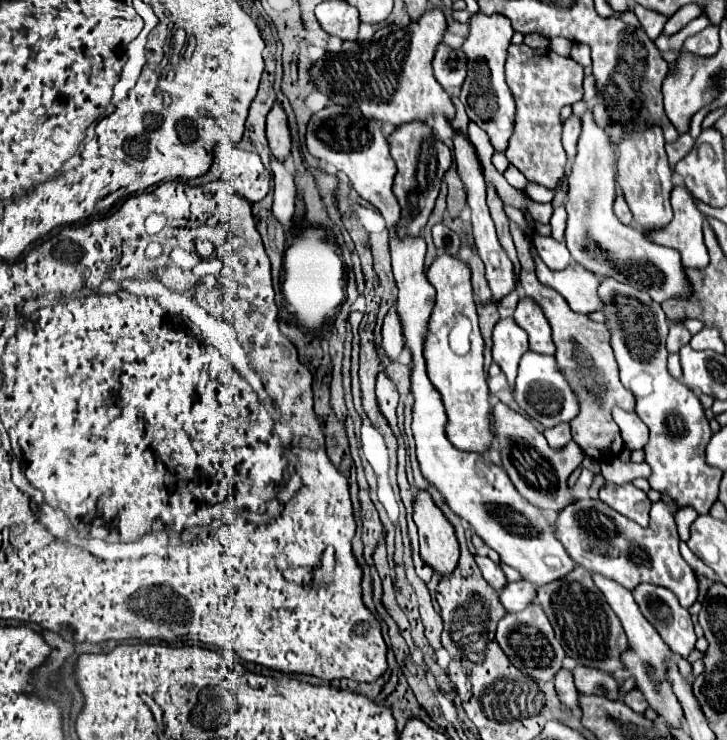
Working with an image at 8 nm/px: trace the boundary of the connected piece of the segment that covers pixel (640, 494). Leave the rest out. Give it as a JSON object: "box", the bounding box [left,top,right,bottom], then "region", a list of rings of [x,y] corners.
{"box":[599,483,651,527],"region":[[[607,483],[599,491],[599,499],[619,511],[621,515],[633,519],[635,523],[647,527],[649,523],[649,511],[651,511],[651,501],[645,491],[637,489],[633,483]]]}

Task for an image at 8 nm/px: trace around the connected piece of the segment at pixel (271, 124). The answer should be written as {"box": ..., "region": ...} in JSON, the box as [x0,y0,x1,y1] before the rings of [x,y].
{"box":[267,105,291,163],"region":[[[273,105],[273,109],[267,115],[267,141],[269,141],[269,149],[271,155],[285,163],[291,155],[291,135],[287,129],[287,117],[281,105]]]}

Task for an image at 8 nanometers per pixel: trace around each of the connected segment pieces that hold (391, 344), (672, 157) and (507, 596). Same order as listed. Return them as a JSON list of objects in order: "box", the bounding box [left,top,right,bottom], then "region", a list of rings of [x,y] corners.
[{"box":[381,307,403,361],"region":[[[395,307],[389,309],[383,327],[381,327],[381,347],[383,353],[391,359],[391,361],[399,361],[401,349],[403,349],[403,335],[401,335],[401,327],[399,327],[399,319],[395,315]]]},{"box":[667,133,693,167],"region":[[[683,133],[675,143],[671,143],[671,145],[667,145],[667,155],[669,155],[669,165],[671,167],[675,167],[689,151],[691,151],[691,147],[693,147],[693,137],[689,135],[689,133]]]},{"box":[499,581,535,611],"region":[[[527,581],[507,583],[499,593],[499,601],[505,607],[505,611],[521,611],[533,599],[535,599],[535,587]]]}]

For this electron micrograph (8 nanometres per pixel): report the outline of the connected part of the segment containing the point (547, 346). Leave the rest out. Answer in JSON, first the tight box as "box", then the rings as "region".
{"box":[513,297,555,355],"region":[[[525,297],[517,303],[513,319],[517,321],[519,327],[523,327],[527,331],[531,351],[543,353],[543,355],[553,355],[555,353],[555,345],[551,341],[549,321],[545,319],[543,311],[539,309],[539,305],[531,297]]]}

